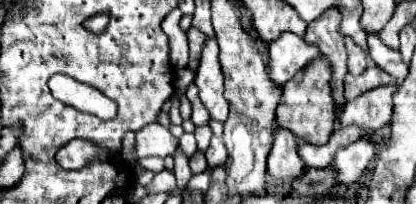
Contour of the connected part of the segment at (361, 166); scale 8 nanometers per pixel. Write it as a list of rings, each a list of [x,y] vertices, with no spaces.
[[[366,138],[356,140],[354,144],[338,150],[336,158],[332,160],[332,168],[336,170],[338,184],[356,182],[368,168],[372,156],[374,156],[374,144]]]

